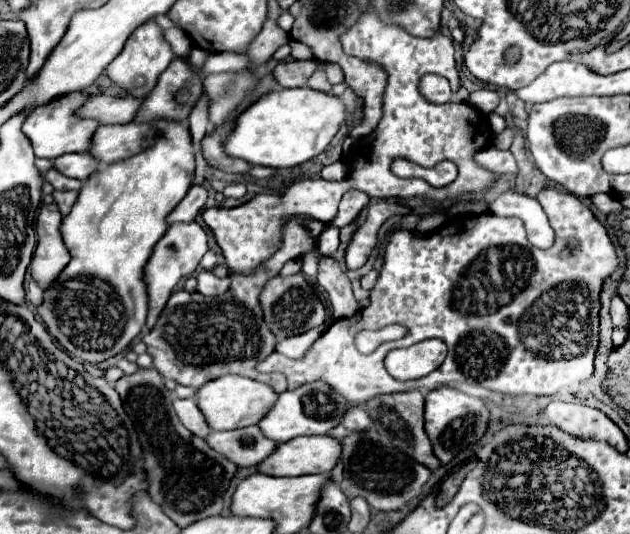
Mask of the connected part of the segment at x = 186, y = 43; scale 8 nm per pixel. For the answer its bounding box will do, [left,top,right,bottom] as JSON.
[165,27,193,55]

